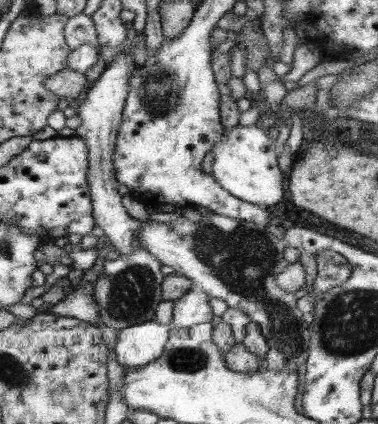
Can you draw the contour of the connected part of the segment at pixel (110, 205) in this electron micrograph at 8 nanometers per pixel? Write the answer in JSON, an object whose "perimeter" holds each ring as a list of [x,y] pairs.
{"perimeter":[[[128,44],[123,51],[124,53],[114,57],[114,60],[104,69],[103,74],[94,82],[93,87],[88,89],[87,97],[79,105],[76,114],[81,125],[76,128],[75,134],[87,143],[87,149],[89,149],[89,168],[86,179],[89,195],[91,195],[91,205],[93,205],[95,225],[105,231],[106,237],[111,241],[111,247],[117,249],[121,256],[139,248],[145,248],[137,237],[141,223],[130,216],[123,206],[113,168],[113,147],[115,147],[117,131],[119,131],[123,119],[122,112],[129,92],[128,80],[136,67],[132,57],[126,54],[130,52],[128,49],[130,47],[127,46]]]}

